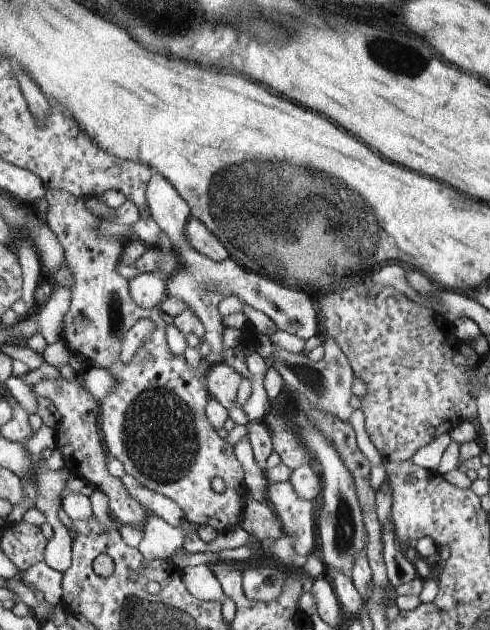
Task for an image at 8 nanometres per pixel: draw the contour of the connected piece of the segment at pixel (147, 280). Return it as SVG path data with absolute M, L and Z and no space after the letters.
M140 272L129 281L131 295L141 307L160 307L169 296L167 278L159 273Z

